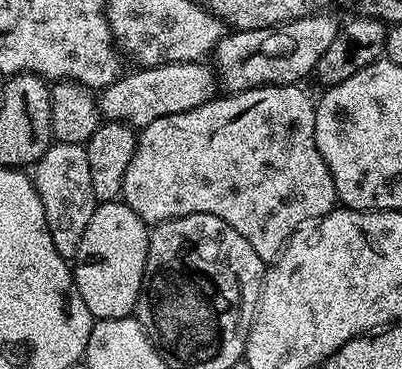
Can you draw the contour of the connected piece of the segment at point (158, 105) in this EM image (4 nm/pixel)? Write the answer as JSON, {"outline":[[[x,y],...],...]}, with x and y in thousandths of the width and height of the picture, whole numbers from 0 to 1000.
{"outline":[[[502,163],[356,179],[326,192],[326,201],[306,198],[241,257],[244,306],[261,328],[308,331],[326,347],[351,347],[378,336],[378,325],[398,325],[398,314],[468,304],[498,282],[520,276],[537,255],[535,203],[525,182]]]}

